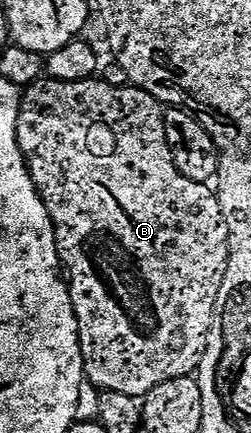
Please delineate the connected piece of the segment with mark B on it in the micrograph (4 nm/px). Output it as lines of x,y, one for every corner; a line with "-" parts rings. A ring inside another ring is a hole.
49,78
46,84
34,83
28,89
30,92
24,93
21,101
17,141
21,144
21,152
33,175
33,181
37,183
41,201
47,206
49,217
56,227
64,267
101,268
97,276
82,278
81,293
78,291
75,296
77,321
81,331
81,353
85,356
85,379
90,385
93,383
97,390
145,398
148,392
155,391
161,383
172,385
182,378
192,377
200,365
204,351
207,350
208,336
219,320
219,301
223,296
229,265
229,224
217,201
216,191
209,184
200,184
187,178
179,170
167,142
166,109
162,104
143,88
120,88
117,84
108,84
101,79
63,81

